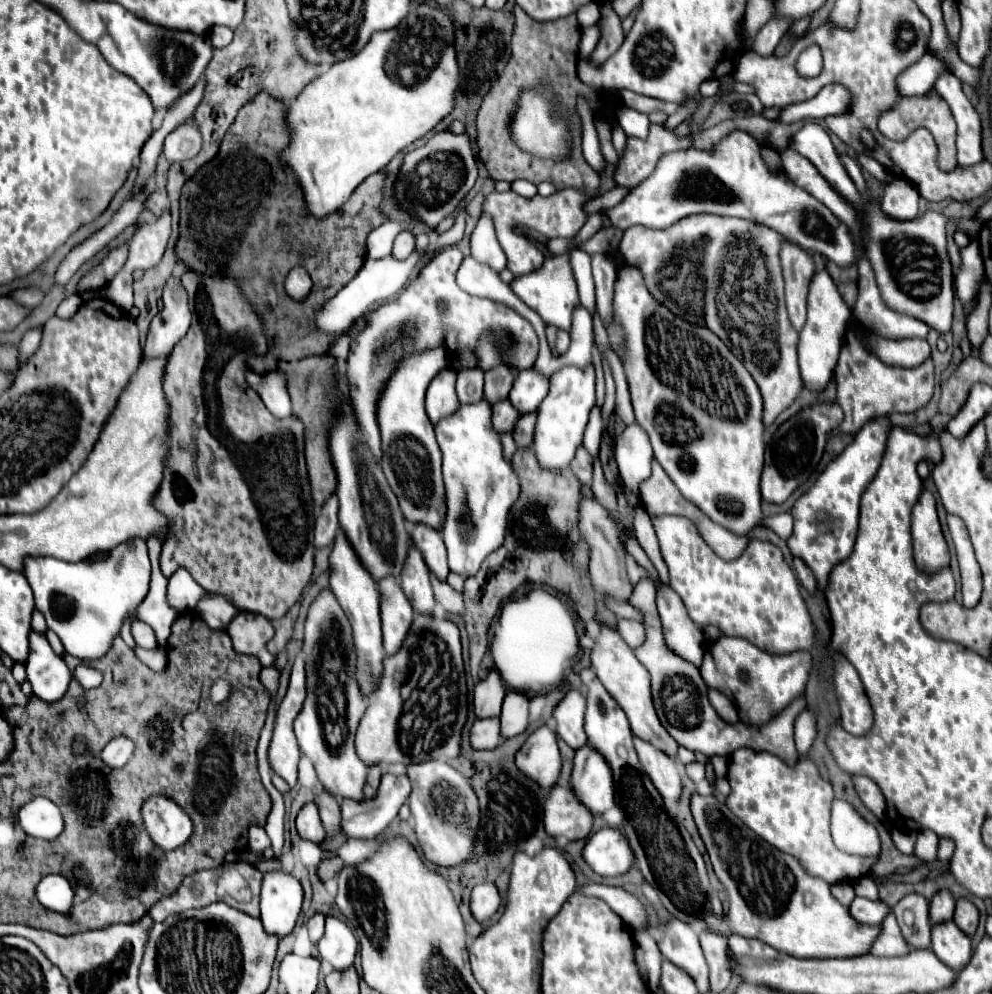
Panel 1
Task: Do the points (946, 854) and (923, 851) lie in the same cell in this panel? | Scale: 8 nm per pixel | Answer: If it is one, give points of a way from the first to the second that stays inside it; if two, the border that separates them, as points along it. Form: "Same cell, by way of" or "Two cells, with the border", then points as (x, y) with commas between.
Two cells, with the border (937, 858), (939, 837)

